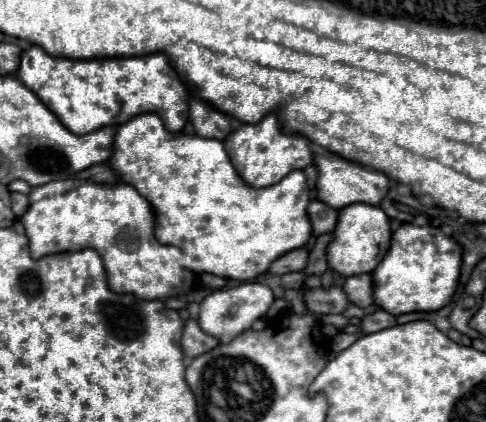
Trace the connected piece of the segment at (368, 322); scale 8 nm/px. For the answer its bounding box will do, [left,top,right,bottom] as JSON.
[362,311,396,333]

